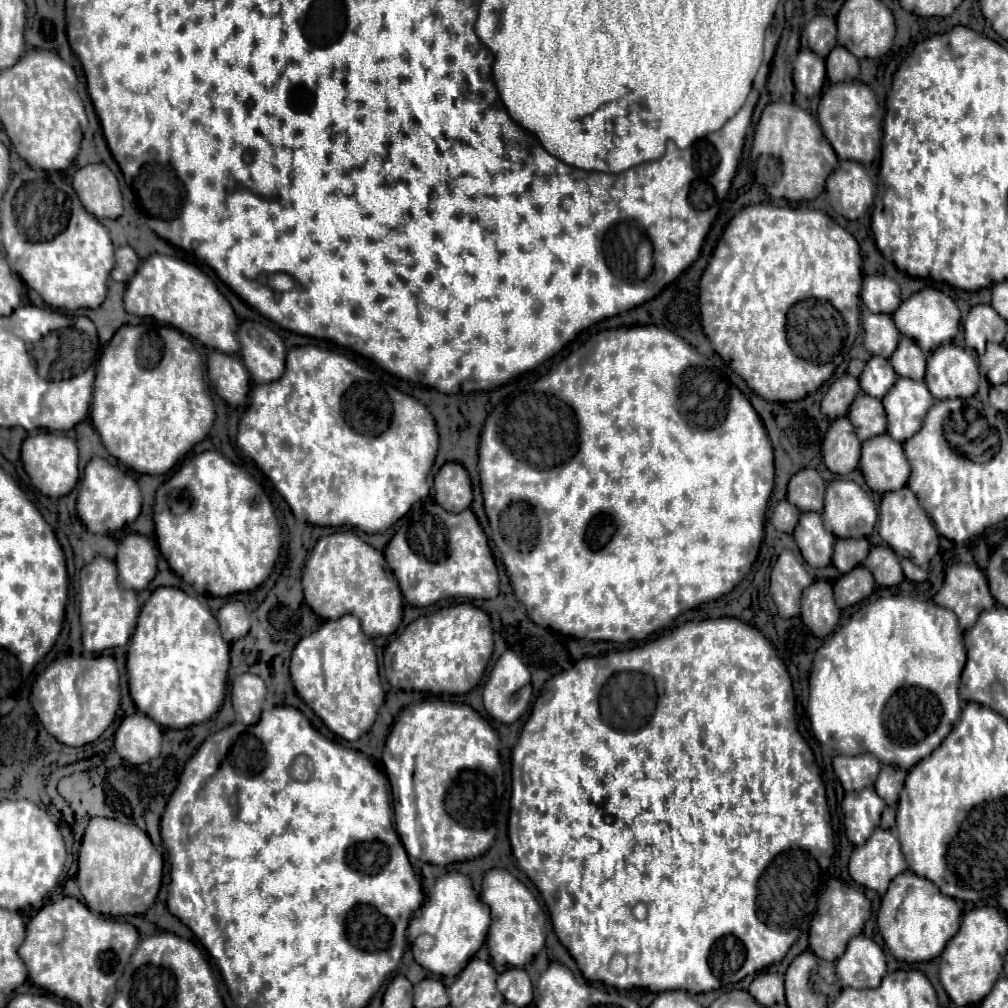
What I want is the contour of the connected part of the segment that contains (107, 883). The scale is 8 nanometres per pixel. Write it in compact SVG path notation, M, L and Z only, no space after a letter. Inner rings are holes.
M94 817L78 853L78 887L92 911L102 915L142 915L154 903L162 882L162 855L146 831L132 823Z

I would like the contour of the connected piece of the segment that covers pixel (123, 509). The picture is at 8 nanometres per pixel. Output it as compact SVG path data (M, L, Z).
M92 457L90 463L84 469L84 479L78 485L78 498L76 502L76 510L79 519L86 525L86 529L90 533L114 533L116 529L122 529L124 525L136 521L136 517L140 515L140 507L142 507L142 495L138 489L136 479L108 463L102 457Z

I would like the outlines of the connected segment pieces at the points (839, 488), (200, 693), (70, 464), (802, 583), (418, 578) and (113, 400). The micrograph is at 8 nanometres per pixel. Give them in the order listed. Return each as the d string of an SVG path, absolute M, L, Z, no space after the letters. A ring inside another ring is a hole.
M836 479L826 487L824 527L836 537L868 537L878 521L874 499L854 481Z
M158 587L146 605L140 611L136 633L132 635L130 649L128 649L128 683L130 695L136 703L137 710L162 727L182 729L188 725L196 725L208 721L224 701L226 693L226 675L230 667L228 657L228 643L220 635L220 627L212 611L202 605L198 599L188 597L180 589L174 587Z
M38 433L32 437L26 437L21 446L21 460L24 469L32 481L34 487L38 487L48 497L64 497L68 495L76 481L78 481L78 449L76 441L66 435L54 435L54 433Z
M790 549L778 555L770 573L770 595L780 617L796 617L800 613L800 595L814 579L808 575L804 561Z
M434 501L414 507L384 549L386 561L410 605L428 607L440 599L496 599L498 571L488 539L470 509L448 513Z
M126 325L106 345L96 371L90 419L110 455L122 465L136 473L164 475L208 435L214 403L204 385L200 355L190 339L166 325L142 329L144 335L140 327ZM106 419L116 427L106 429L102 425Z

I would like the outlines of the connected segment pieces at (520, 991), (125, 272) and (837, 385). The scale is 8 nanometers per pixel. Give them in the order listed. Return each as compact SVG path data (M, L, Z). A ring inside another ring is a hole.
M512 967L498 975L498 991L516 1007L526 1007L532 1001L532 983L524 969Z
M118 247L116 249L116 267L112 269L110 277L114 281L126 283L138 269L138 263L140 263L140 257L134 253L132 247Z
M844 375L840 379L836 379L830 389L826 391L826 395L822 397L822 411L824 415L828 415L830 419L838 419L838 417L844 417L848 413L848 407L854 399L854 395L860 391L860 385L858 385L858 379L856 377L850 377L850 375Z

